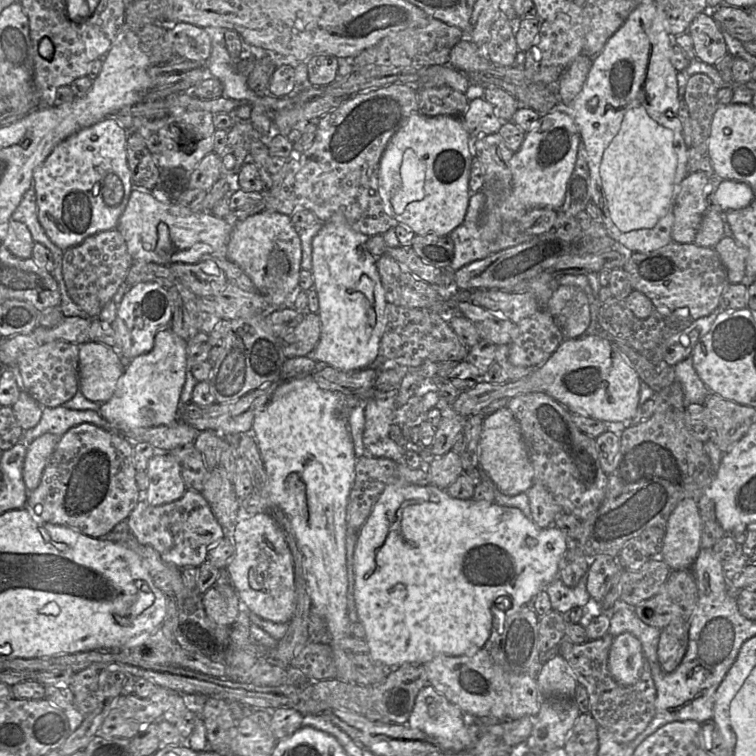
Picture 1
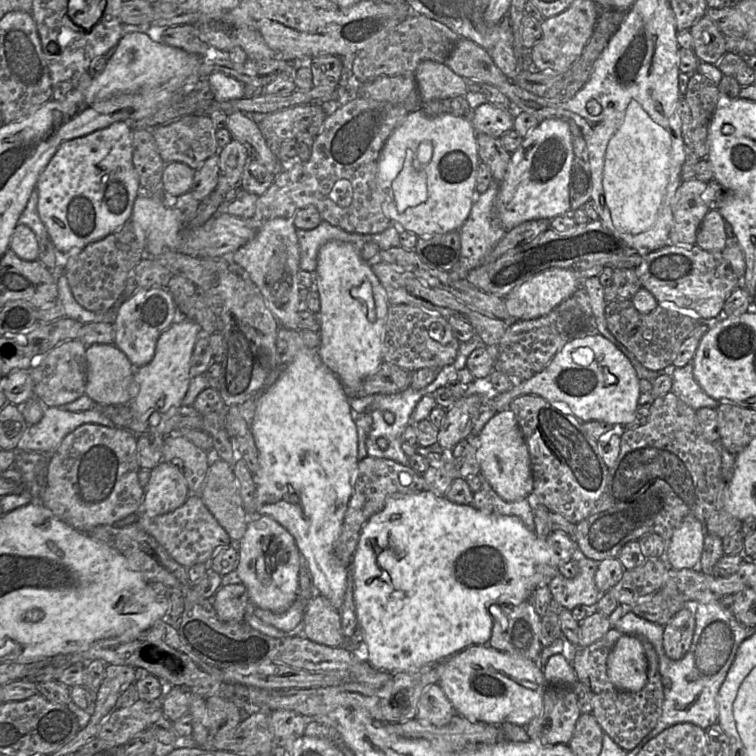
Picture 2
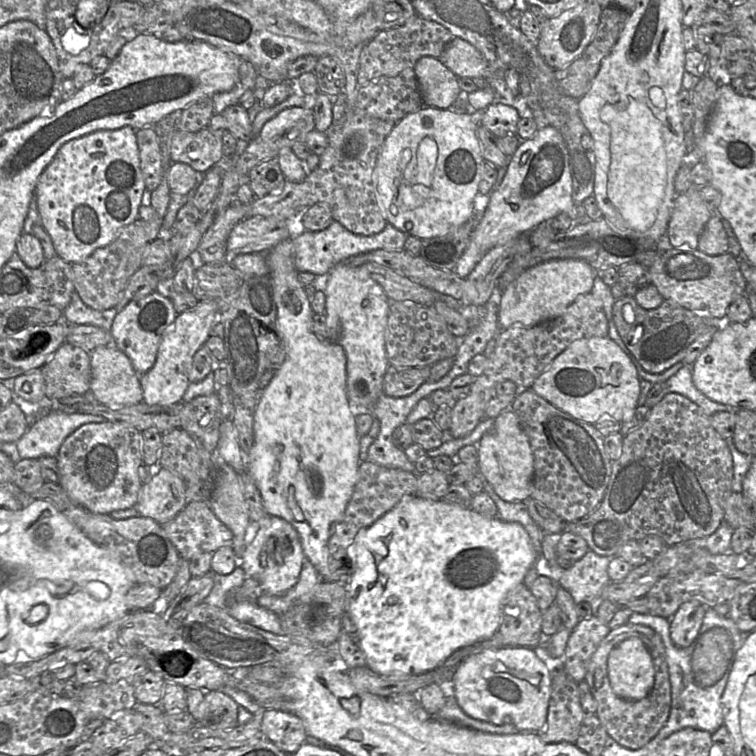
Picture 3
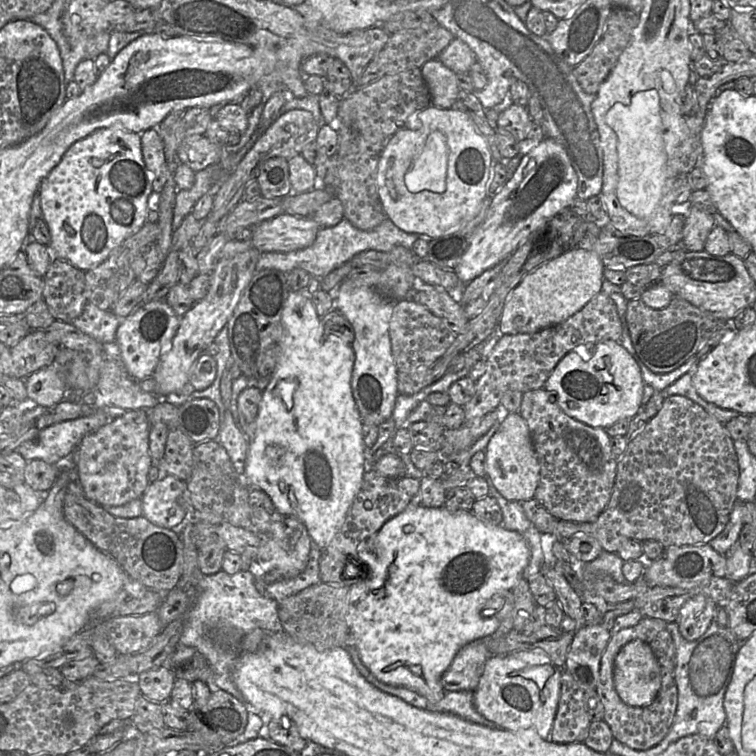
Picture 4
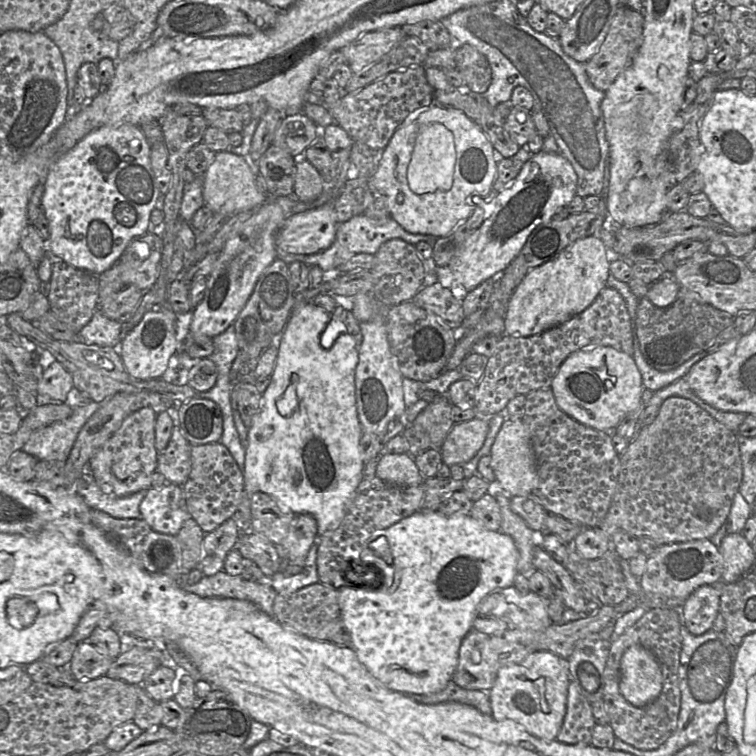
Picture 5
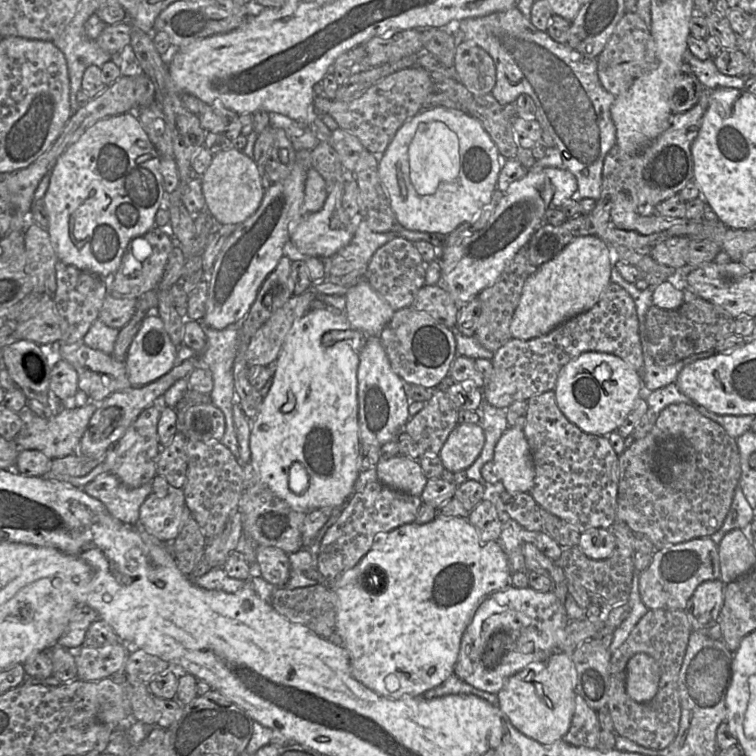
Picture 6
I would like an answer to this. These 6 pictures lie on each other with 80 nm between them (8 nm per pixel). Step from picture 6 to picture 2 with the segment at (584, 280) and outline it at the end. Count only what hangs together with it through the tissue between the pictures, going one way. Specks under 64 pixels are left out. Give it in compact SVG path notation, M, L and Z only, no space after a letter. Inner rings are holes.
M566 268L543 270L504 297L508 314L513 321L542 317L582 286L582 279L575 271Z

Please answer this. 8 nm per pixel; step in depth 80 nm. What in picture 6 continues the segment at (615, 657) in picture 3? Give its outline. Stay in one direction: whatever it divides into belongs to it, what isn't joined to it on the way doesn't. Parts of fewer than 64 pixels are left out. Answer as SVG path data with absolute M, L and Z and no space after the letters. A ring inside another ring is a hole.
M645 653L632 656L626 666L626 692L637 703L645 703L658 692L660 670L656 661Z

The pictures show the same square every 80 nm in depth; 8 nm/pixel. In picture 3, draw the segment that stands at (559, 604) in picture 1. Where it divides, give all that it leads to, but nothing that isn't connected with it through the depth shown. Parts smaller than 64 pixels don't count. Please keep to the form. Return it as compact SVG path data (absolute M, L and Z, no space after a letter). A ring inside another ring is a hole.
M589 550L571 569L564 569L555 583L568 591L576 604L599 603L604 587L612 582L608 575L611 559Z

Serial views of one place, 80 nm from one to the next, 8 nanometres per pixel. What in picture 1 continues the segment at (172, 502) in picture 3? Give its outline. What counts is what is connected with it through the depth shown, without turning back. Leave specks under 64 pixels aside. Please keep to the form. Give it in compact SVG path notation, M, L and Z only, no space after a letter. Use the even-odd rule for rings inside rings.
M156 452L145 471L148 488L142 493L150 505L168 504L184 495L187 488L181 476L181 466L169 452Z

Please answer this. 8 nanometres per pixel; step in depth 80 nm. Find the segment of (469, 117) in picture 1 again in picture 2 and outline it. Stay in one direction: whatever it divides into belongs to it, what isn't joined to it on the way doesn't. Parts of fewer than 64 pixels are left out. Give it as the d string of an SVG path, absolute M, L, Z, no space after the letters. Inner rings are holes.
M485 102L472 110L470 121L476 133L501 137L513 129L514 112Z

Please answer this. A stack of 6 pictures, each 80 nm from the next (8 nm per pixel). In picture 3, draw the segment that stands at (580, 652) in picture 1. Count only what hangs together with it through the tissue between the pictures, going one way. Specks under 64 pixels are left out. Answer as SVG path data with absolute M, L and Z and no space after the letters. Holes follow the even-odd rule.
M627 623L610 630L592 655L584 681L597 702L595 715L609 737L624 748L629 750L642 748L658 734L669 718L671 684L666 652L660 635L652 628ZM628 638L638 638L642 641L650 653L654 666L655 679L653 688L645 698L639 701L629 701L617 696L613 692L608 678L608 656L619 643Z

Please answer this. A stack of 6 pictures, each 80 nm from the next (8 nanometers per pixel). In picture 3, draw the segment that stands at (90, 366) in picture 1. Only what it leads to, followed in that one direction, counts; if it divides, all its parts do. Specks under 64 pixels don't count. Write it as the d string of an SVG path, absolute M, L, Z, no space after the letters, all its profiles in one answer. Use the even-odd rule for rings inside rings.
M115 345L98 346L90 352L91 380L89 392L103 405L133 405L143 401L140 374L128 356Z

